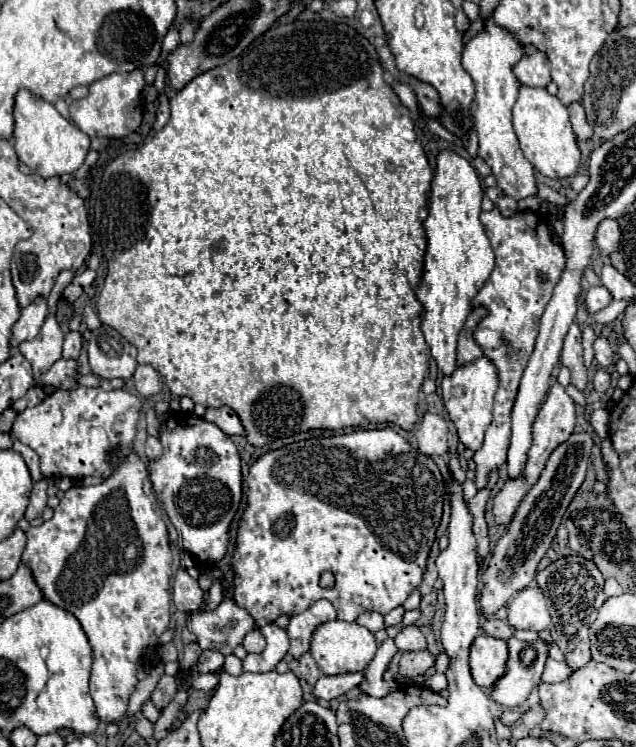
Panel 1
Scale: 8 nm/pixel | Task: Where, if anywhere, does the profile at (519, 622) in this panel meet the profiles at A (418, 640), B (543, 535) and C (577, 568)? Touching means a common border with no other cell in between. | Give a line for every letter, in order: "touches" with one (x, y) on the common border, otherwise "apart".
A: apart
B: touches (517, 593)
C: touches (548, 603)

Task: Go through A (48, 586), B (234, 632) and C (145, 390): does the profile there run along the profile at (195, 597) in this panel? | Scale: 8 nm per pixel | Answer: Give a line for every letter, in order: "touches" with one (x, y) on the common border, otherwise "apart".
A: touches (170, 586)
B: touches (195, 611)
C: apart

